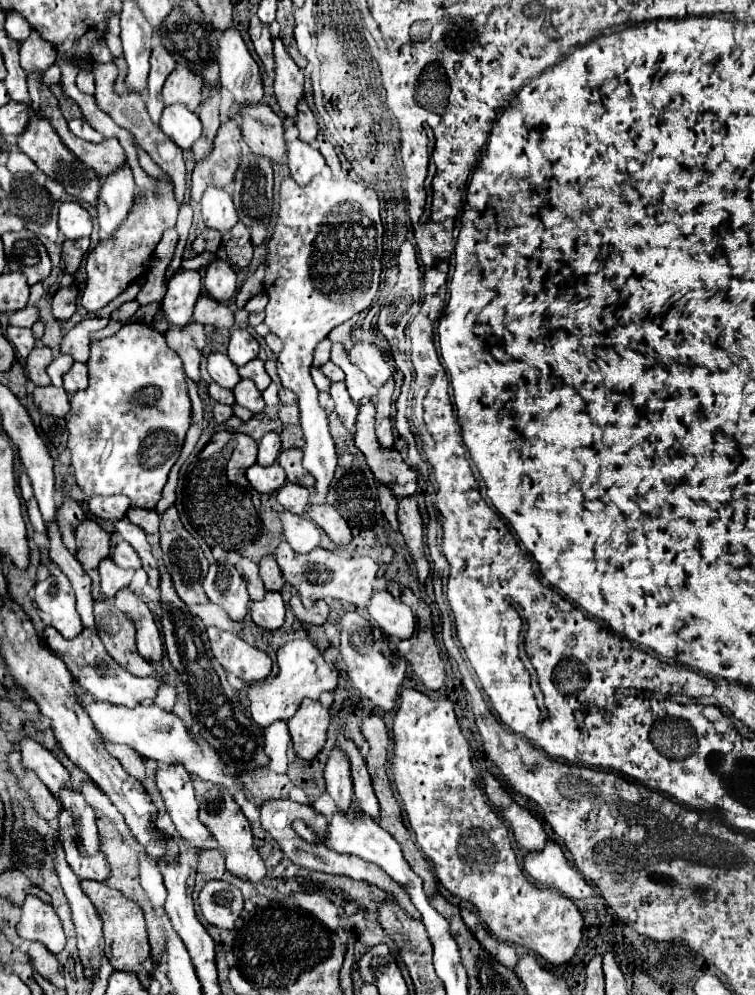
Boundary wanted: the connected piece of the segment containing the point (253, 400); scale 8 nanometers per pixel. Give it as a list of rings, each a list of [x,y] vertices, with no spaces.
[[[241,379],[235,387],[233,387],[233,395],[235,395],[235,403],[243,405],[247,409],[251,409],[253,413],[261,413],[265,403],[261,397],[261,391],[255,387],[253,381],[249,379]]]

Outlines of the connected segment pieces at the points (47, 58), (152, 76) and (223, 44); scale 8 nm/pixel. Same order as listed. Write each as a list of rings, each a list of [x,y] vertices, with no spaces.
[[[37,31],[21,45],[21,67],[29,73],[48,69],[56,60],[57,52],[47,41],[43,41]]]
[[[159,43],[151,51],[151,71],[147,79],[147,111],[153,119],[153,123],[159,123],[161,111],[163,111],[163,99],[161,99],[161,87],[167,79],[167,75],[175,69],[175,61],[169,55],[165,47]]]
[[[233,25],[219,37],[217,63],[221,69],[221,87],[231,91],[239,105],[255,105],[263,99],[259,65]]]

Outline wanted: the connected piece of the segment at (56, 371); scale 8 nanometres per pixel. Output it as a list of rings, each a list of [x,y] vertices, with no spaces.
[[[59,355],[59,357],[53,359],[53,363],[47,367],[47,373],[49,373],[49,377],[51,377],[55,387],[63,387],[63,375],[71,369],[73,363],[75,361],[69,355]]]

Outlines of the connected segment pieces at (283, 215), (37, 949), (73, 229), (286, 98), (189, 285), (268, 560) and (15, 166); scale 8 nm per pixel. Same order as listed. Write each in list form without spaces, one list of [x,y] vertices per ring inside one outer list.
[[[291,177],[281,183],[281,201],[277,223],[273,227],[273,235],[267,243],[267,269],[265,269],[265,291],[269,303],[265,307],[265,323],[271,333],[279,335],[283,341],[283,351],[277,357],[277,371],[285,389],[291,389],[297,395],[297,405],[301,411],[301,429],[305,435],[305,457],[303,467],[317,479],[315,495],[327,495],[329,483],[335,473],[337,453],[335,443],[329,433],[327,415],[317,401],[317,387],[311,381],[311,361],[313,351],[319,341],[323,341],[331,329],[345,323],[353,315],[367,309],[377,293],[379,275],[381,275],[381,255],[383,255],[383,225],[379,217],[379,197],[377,191],[369,185],[349,181],[349,179],[325,179],[315,177],[307,185],[297,185]]]
[[[31,943],[31,947],[29,947],[29,961],[31,961],[31,965],[33,965],[45,979],[49,979],[49,975],[53,975],[53,973],[57,971],[57,967],[59,967],[55,955],[49,953],[47,947],[41,945],[41,943]]]
[[[75,201],[61,203],[61,207],[59,207],[59,229],[67,239],[89,237],[91,235],[89,211]]]
[[[273,37],[273,53],[275,53],[275,97],[281,111],[289,117],[297,115],[297,101],[303,97],[303,71],[295,65],[289,53],[283,47],[283,41]]]
[[[179,269],[167,283],[167,293],[163,297],[165,317],[177,325],[187,327],[193,319],[193,307],[201,293],[201,277],[197,271]]]
[[[267,555],[261,559],[261,579],[263,579],[267,591],[279,591],[283,587],[281,569],[273,555]]]
[[[11,149],[9,161],[7,161],[7,169],[11,173],[19,173],[19,171],[23,171],[23,173],[35,173],[35,171],[39,171],[39,167],[25,153],[21,153],[17,149]]]

